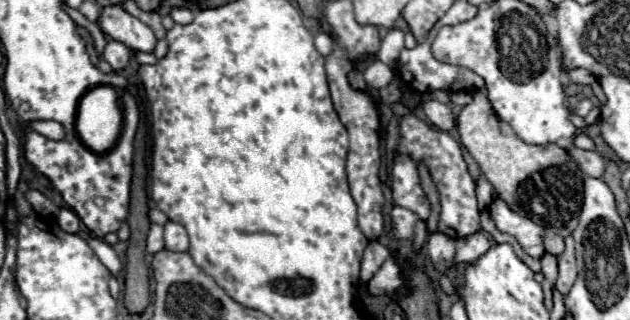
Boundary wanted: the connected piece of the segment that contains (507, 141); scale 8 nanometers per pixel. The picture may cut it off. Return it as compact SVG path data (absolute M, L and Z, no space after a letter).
M479 91L473 95L473 101L459 113L457 129L461 143L479 163L481 173L491 181L493 189L513 211L531 217L541 227L553 229L561 237L573 233L583 205L583 173L567 149L555 143L523 143L505 121L495 117L489 99Z

